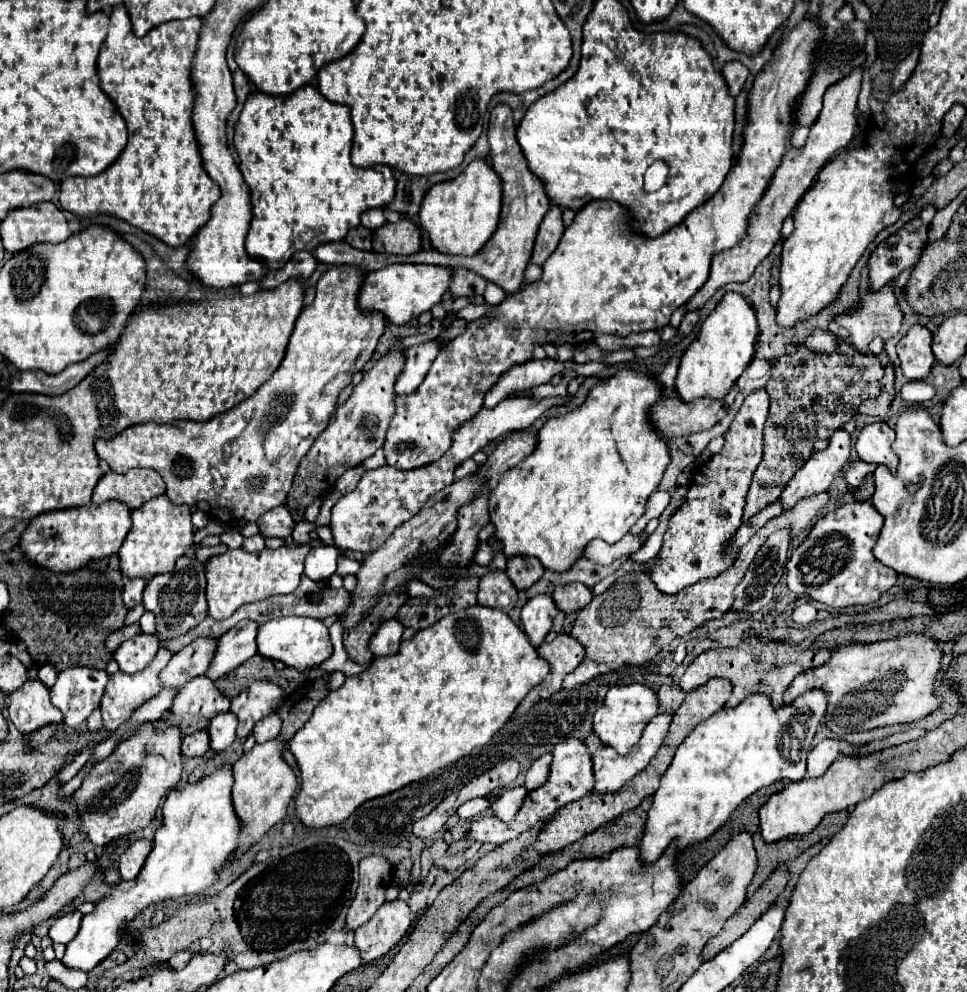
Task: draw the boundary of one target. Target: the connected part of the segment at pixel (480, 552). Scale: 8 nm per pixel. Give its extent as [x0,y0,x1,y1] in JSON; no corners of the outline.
[475,542,495,566]

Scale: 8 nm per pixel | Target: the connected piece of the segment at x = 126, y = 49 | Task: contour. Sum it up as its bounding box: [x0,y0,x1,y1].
[59,6,221,248]

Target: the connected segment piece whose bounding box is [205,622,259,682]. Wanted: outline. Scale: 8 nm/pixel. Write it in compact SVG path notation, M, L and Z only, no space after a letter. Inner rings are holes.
M239 622L235 628L225 632L217 640L215 656L205 672L209 680L219 680L231 670L239 668L243 662L247 662L251 656L257 654L255 646L255 634L259 624L257 622Z

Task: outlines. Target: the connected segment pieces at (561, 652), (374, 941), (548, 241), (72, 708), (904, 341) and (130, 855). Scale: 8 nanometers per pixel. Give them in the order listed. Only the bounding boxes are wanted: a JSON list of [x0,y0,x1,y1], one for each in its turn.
[[513,634,583,718],[355,900,413,964],[531,206,565,266],[51,668,107,728],[897,326,935,380],[119,838,153,880]]

